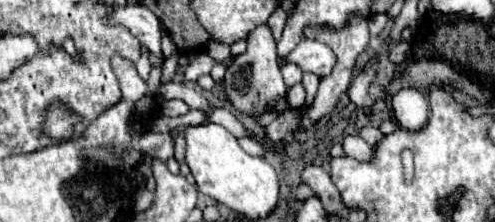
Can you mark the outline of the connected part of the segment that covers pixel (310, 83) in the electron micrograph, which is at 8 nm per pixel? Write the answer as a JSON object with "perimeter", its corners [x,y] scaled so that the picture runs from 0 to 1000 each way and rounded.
{"perimeter":[[[616,324],[608,378],[612,378],[616,405],[620,405],[620,441],[616,441],[616,459],[628,459],[628,450],[636,441],[636,414],[640,414],[640,387],[644,387],[644,351],[640,351],[636,333],[628,333],[628,324]]]}

